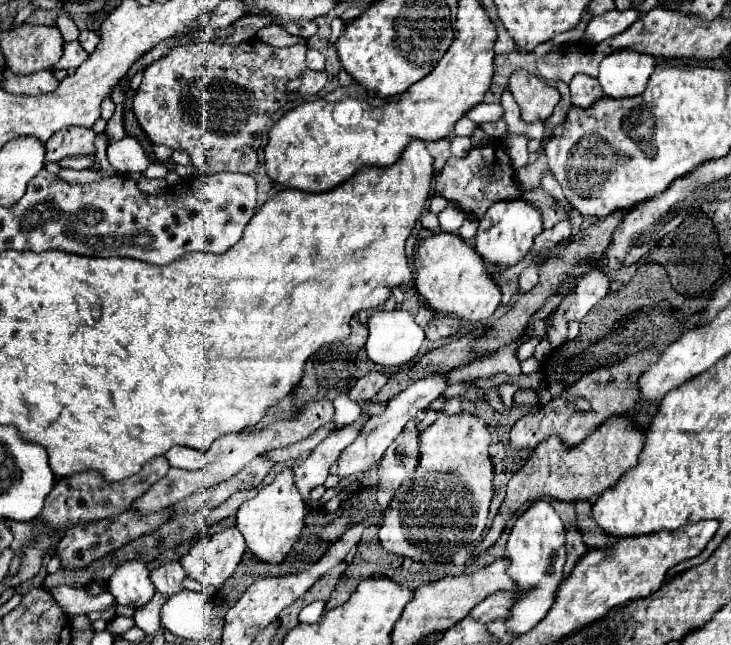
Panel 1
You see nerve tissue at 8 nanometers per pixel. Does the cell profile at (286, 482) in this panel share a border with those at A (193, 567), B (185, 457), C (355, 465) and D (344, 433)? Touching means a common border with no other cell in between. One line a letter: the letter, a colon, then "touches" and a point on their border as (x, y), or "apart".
A: touches (242, 535)
B: apart
C: apart
D: touches (295, 484)

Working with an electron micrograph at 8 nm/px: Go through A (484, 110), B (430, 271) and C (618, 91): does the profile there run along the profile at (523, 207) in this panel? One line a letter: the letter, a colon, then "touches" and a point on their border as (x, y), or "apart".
A: apart
B: touches (478, 253)
C: apart

